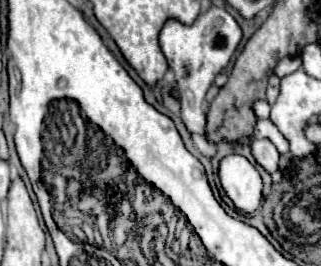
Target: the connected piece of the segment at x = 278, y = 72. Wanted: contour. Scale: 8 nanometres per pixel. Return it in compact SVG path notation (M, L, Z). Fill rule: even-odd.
M299 56L283 58L283 60L279 60L279 64L275 66L275 76L277 76L277 78L283 78L283 76L295 72L299 66L301 66L301 58L299 58Z

